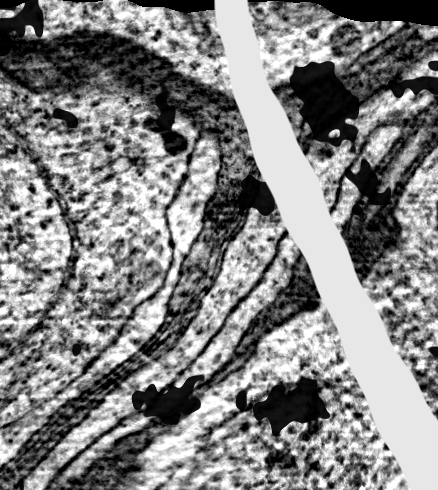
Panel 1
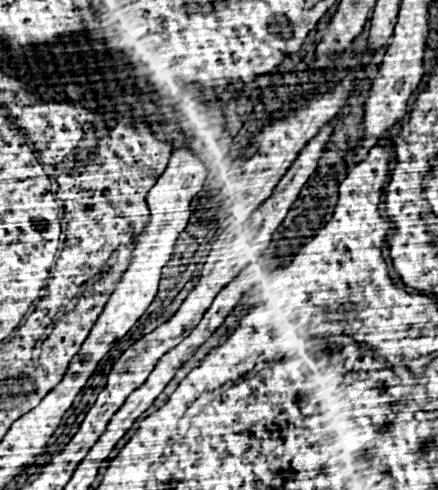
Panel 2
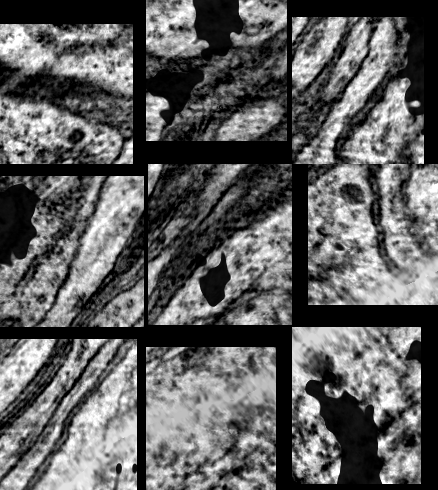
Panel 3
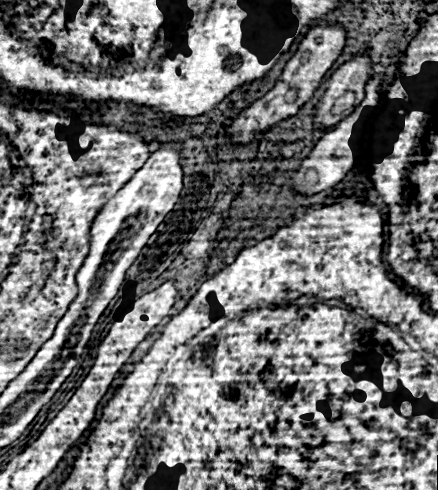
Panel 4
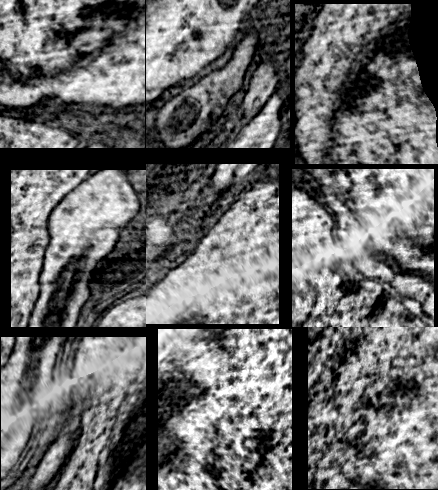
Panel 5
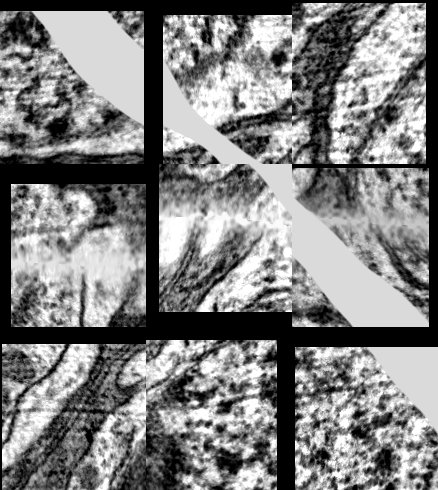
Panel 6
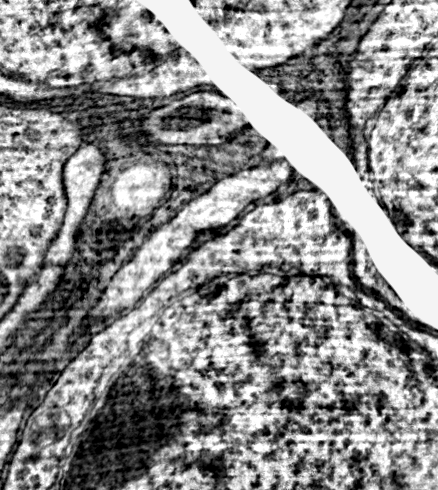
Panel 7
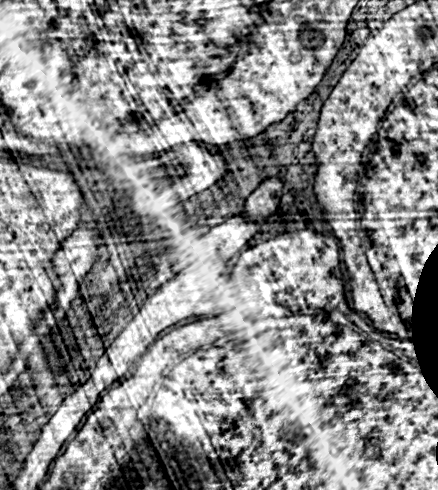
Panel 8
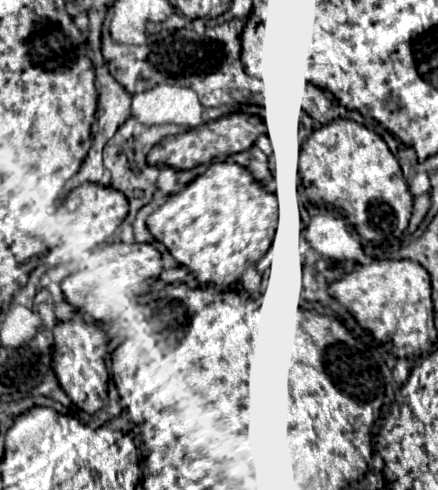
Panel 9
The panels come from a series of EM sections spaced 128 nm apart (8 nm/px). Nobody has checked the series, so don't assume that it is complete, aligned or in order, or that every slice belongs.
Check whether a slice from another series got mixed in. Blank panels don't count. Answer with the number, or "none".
9

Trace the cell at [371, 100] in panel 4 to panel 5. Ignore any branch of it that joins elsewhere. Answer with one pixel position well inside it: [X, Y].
[253, 142]

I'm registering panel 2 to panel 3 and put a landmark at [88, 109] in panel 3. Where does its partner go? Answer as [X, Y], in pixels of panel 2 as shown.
[123, 134]

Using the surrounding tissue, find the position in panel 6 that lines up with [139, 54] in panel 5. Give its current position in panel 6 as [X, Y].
[211, 74]

